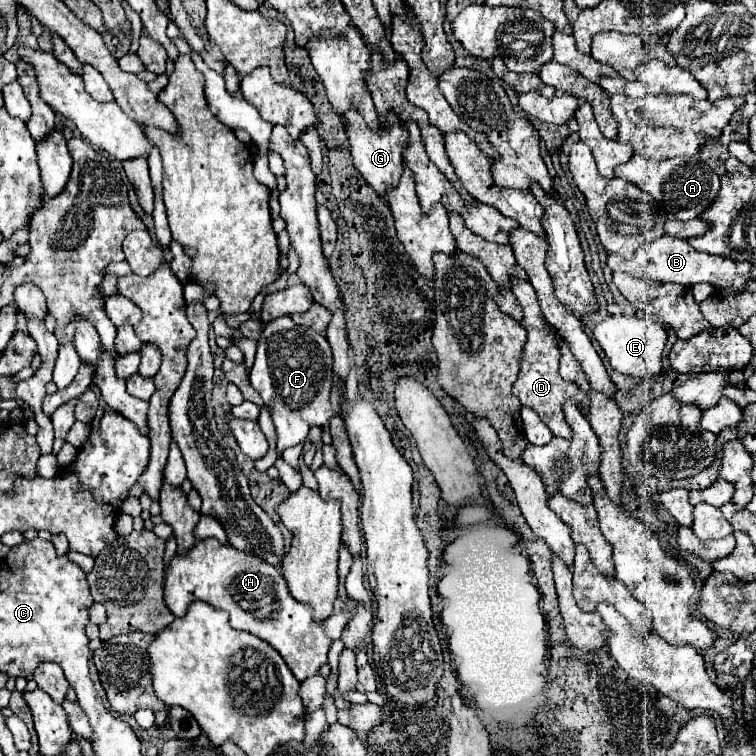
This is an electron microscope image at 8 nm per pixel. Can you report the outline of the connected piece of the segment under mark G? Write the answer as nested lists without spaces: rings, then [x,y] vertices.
[[[349,109],[343,115],[343,119],[345,119],[347,137],[349,137],[349,143],[351,143],[353,165],[363,175],[363,179],[379,195],[383,195],[385,187],[399,183],[399,179],[403,175],[403,149],[405,149],[403,145],[407,145],[407,129],[403,125],[399,125],[399,121],[391,121],[391,125],[381,123],[379,133],[371,133],[371,129],[367,127],[367,123],[363,121],[363,117],[359,115],[357,109]]]

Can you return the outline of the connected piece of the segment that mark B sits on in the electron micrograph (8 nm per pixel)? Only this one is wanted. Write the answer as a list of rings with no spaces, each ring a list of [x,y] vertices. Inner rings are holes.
[[[663,235],[651,243],[641,245],[631,261],[625,261],[619,255],[609,255],[607,257],[607,267],[611,271],[629,271],[629,267],[635,271],[635,275],[641,275],[649,281],[655,283],[679,283],[683,287],[693,287],[697,283],[711,283],[717,289],[723,287],[733,287],[733,289],[743,289],[745,281],[751,277],[749,271],[755,267],[749,261],[731,261],[729,257],[719,257],[719,255],[709,255],[695,251],[687,241]]]

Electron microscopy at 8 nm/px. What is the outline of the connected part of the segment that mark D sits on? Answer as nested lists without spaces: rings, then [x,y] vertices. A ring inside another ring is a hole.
[[[511,277],[511,291],[517,297],[523,317],[521,317],[521,325],[527,331],[527,341],[521,353],[521,371],[519,371],[519,379],[513,383],[513,393],[521,399],[523,405],[531,407],[537,411],[537,415],[543,419],[543,423],[553,431],[553,435],[557,437],[565,437],[571,439],[571,429],[563,417],[563,403],[565,399],[571,399],[579,409],[583,409],[589,403],[589,397],[585,393],[581,393],[577,389],[577,385],[571,385],[569,381],[565,381],[559,375],[559,345],[557,345],[557,337],[545,329],[545,319],[539,311],[539,303],[535,297],[535,291],[531,287],[529,281],[521,281],[517,277]]]

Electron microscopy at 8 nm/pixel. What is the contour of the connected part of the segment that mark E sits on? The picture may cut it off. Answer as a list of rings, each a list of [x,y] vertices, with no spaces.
[[[607,315],[603,321],[593,325],[593,335],[615,371],[633,377],[649,377],[661,371],[661,353],[667,341],[667,333],[655,319],[639,319],[635,315]]]

